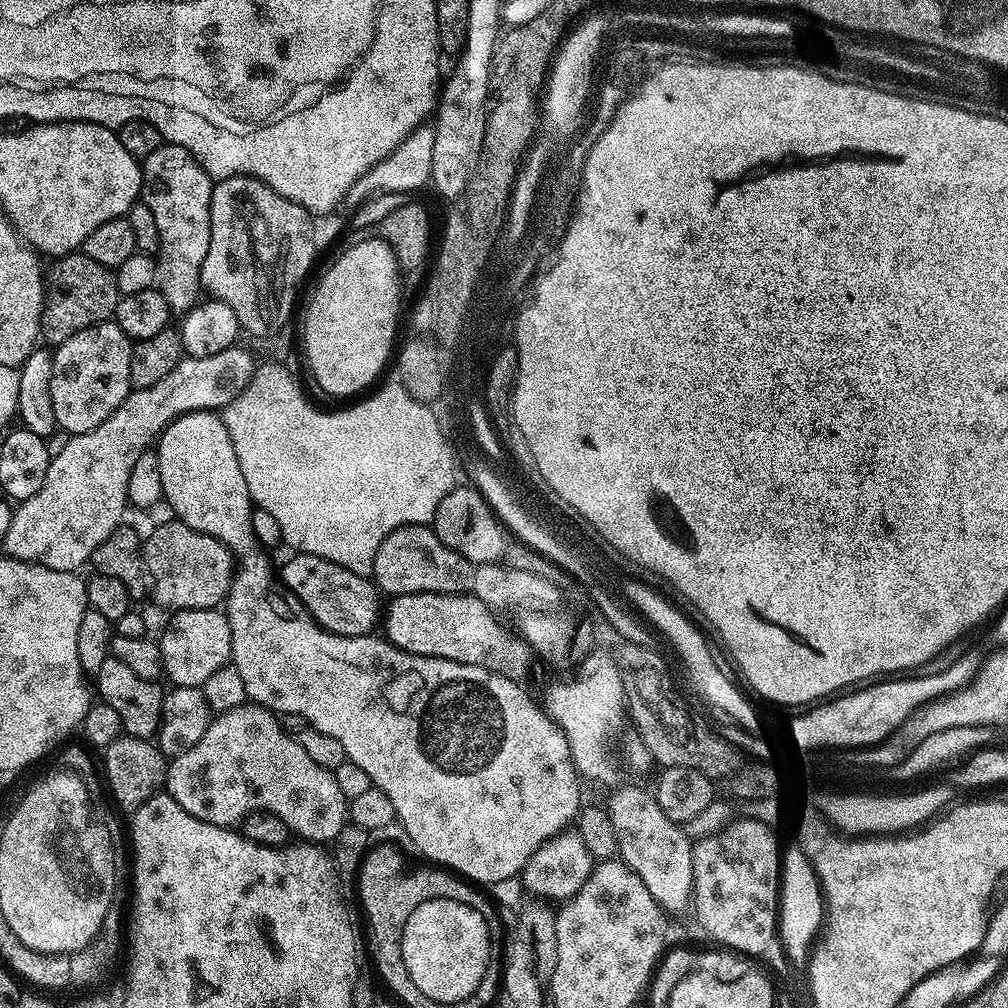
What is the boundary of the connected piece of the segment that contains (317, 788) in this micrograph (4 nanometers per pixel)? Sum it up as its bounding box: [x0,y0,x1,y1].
[166,702,349,842]

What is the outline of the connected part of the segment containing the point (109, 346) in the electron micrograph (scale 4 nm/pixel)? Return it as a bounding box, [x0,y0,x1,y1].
[50,322,133,436]

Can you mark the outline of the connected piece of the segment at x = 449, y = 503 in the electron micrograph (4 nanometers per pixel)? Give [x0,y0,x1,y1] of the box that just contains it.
[430,486,506,565]

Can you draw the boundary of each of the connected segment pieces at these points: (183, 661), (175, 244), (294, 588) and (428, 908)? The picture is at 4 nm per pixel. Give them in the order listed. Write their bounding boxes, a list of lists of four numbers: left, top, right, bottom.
[[158,608,232,688],[140,143,214,314],[278,552,382,636],[402,900,493,1006]]

